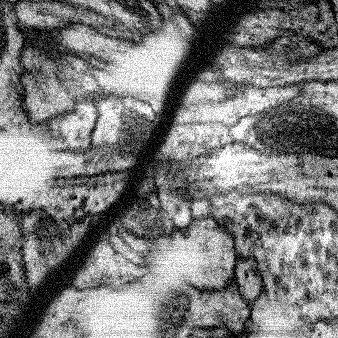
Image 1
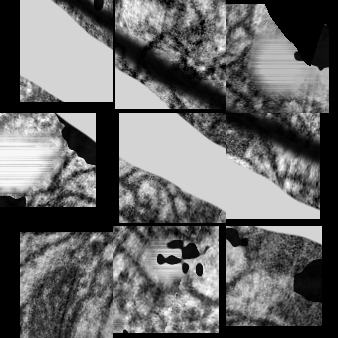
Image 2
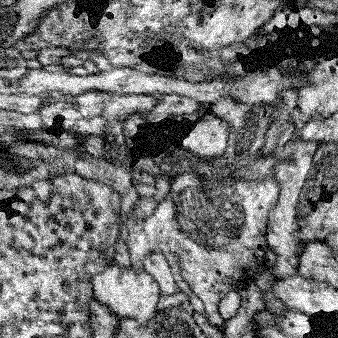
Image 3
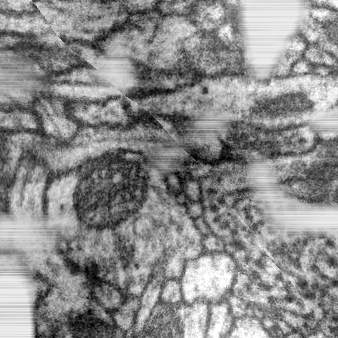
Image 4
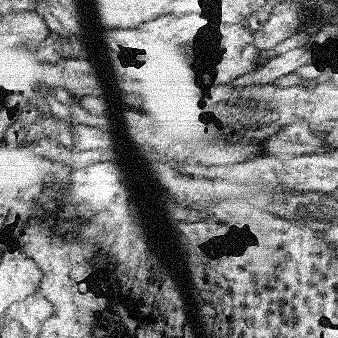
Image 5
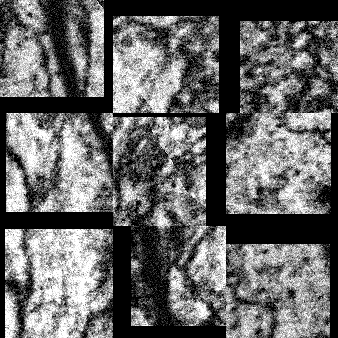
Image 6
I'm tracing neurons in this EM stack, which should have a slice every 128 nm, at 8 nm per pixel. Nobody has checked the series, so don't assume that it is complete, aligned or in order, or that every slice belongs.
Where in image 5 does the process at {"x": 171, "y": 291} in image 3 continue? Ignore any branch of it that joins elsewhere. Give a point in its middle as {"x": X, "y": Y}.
{"x": 148, "y": 336}

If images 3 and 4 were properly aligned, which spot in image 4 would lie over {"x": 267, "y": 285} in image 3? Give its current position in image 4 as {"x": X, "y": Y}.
{"x": 72, "y": 276}

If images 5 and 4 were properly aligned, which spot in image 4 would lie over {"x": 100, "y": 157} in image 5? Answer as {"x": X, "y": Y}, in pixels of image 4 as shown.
{"x": 62, "y": 168}

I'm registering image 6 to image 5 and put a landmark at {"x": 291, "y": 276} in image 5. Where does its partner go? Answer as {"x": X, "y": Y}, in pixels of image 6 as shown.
{"x": 210, "y": 40}

